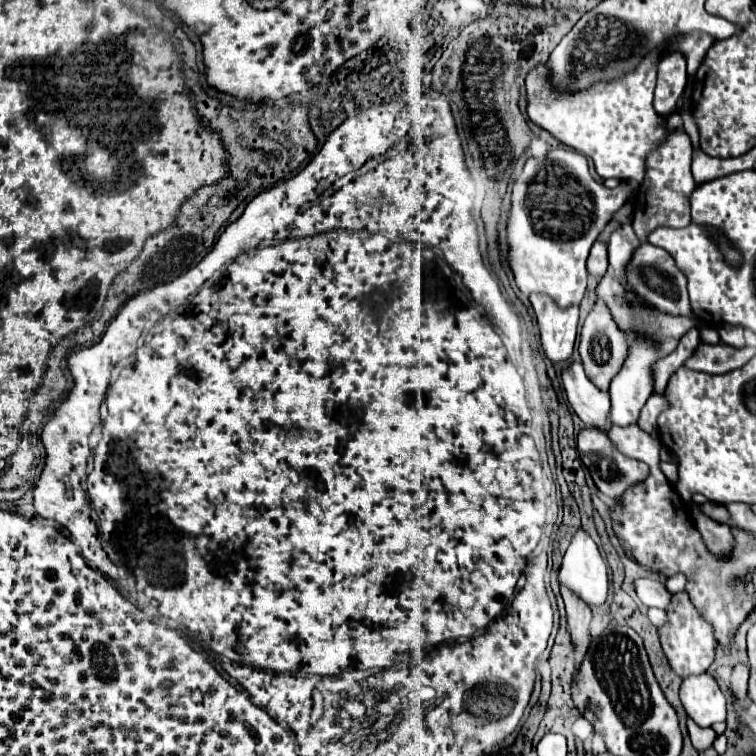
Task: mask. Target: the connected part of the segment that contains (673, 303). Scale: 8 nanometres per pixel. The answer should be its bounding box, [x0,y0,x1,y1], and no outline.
[626,244,692,316]

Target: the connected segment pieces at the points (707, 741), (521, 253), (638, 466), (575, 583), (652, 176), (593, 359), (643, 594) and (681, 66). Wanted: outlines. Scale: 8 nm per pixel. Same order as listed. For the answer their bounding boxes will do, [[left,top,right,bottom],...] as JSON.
[[688,720,718,752],[508,148,638,308],[578,428,650,502],[558,530,610,608],[632,130,694,242],[580,300,628,390],[636,578,672,608],[653,52,686,116]]

